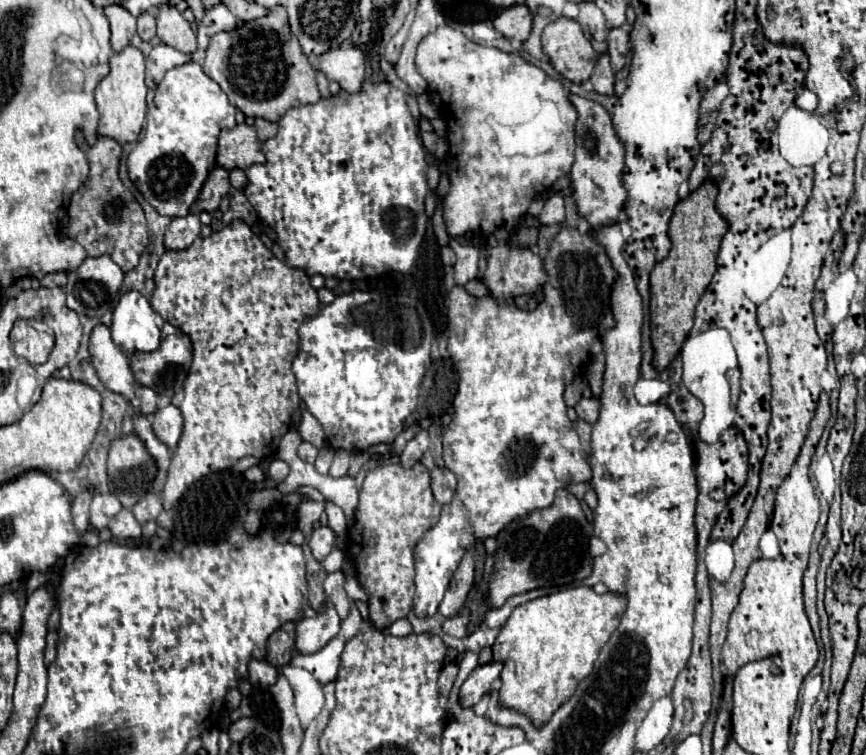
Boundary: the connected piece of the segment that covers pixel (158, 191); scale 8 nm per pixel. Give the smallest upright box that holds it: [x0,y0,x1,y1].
[128,61,236,217]

